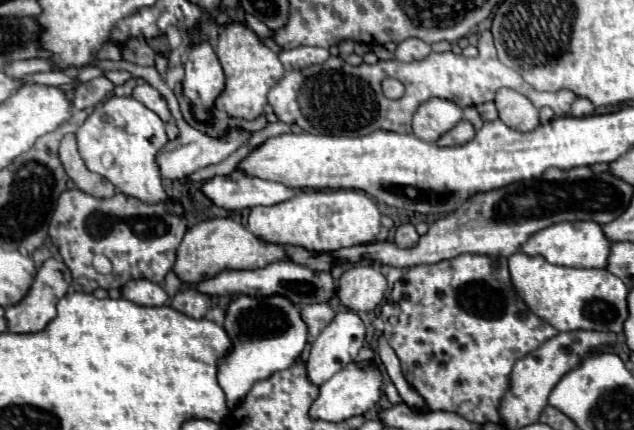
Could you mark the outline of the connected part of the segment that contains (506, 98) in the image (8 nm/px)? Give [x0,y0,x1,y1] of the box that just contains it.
[496,89,538,131]

